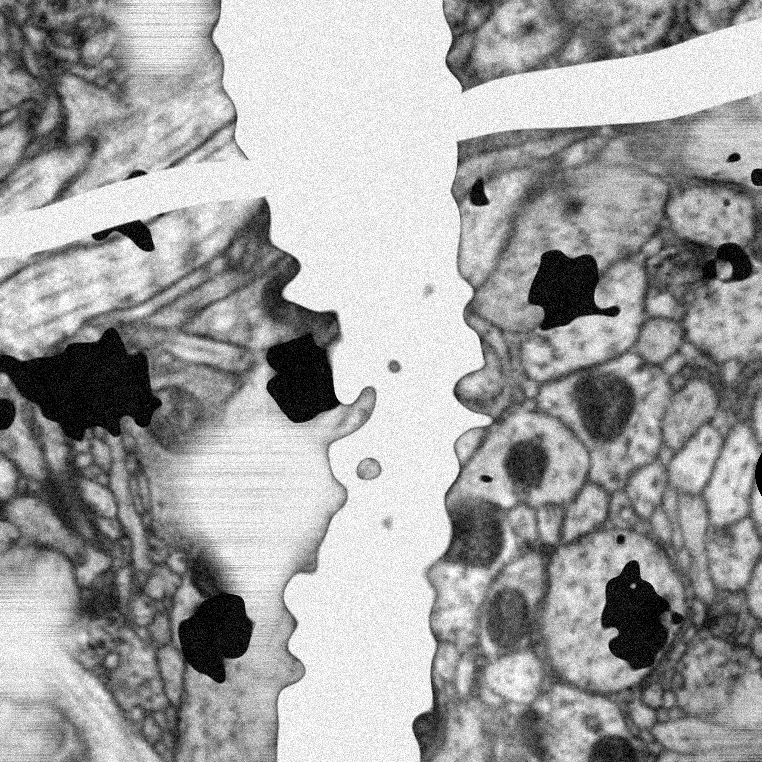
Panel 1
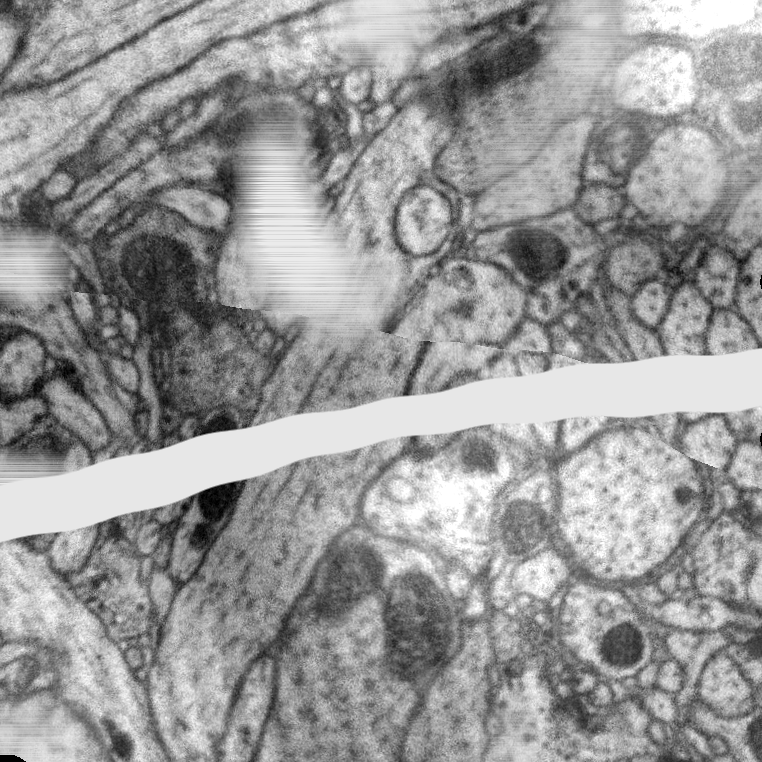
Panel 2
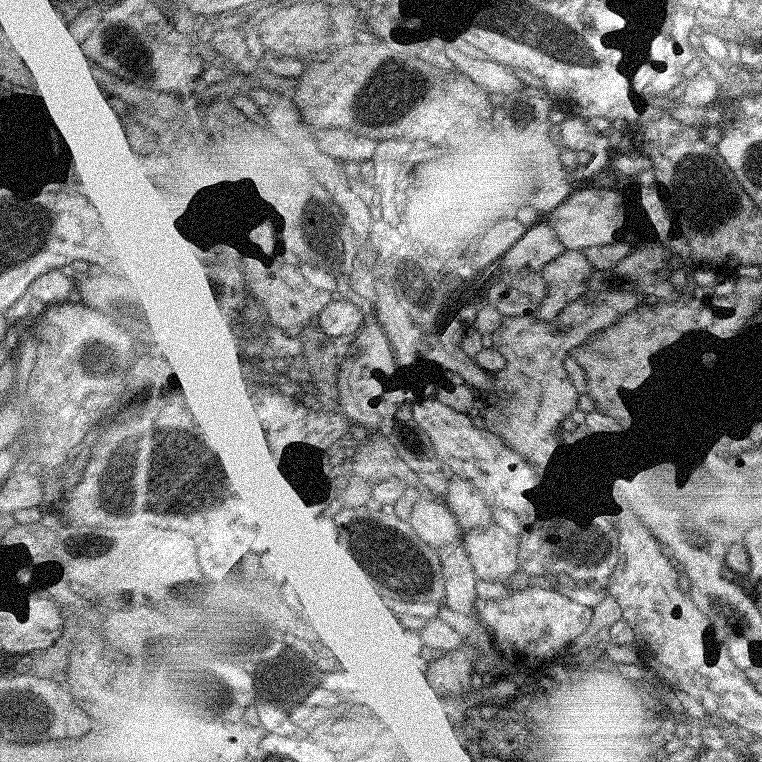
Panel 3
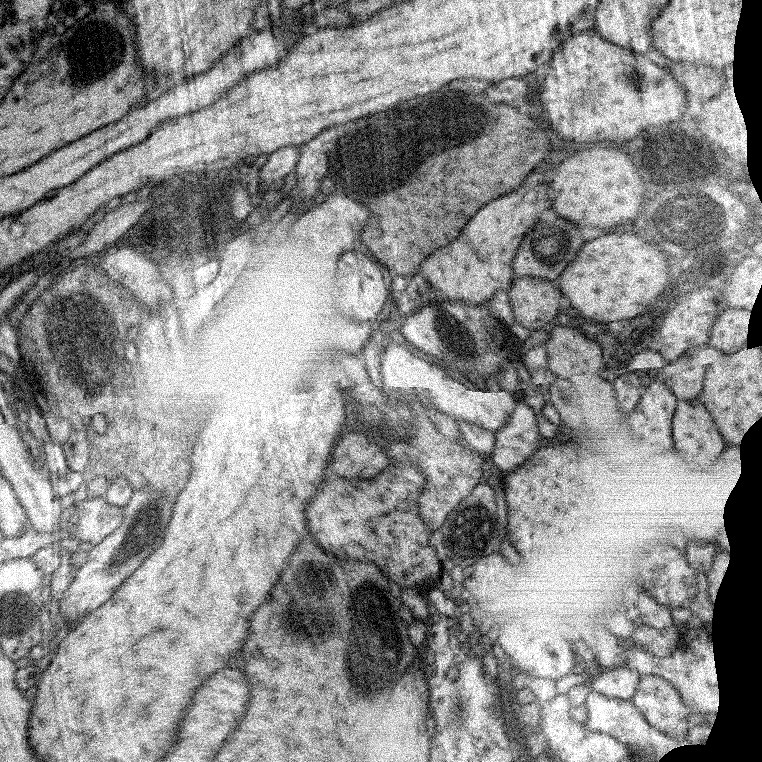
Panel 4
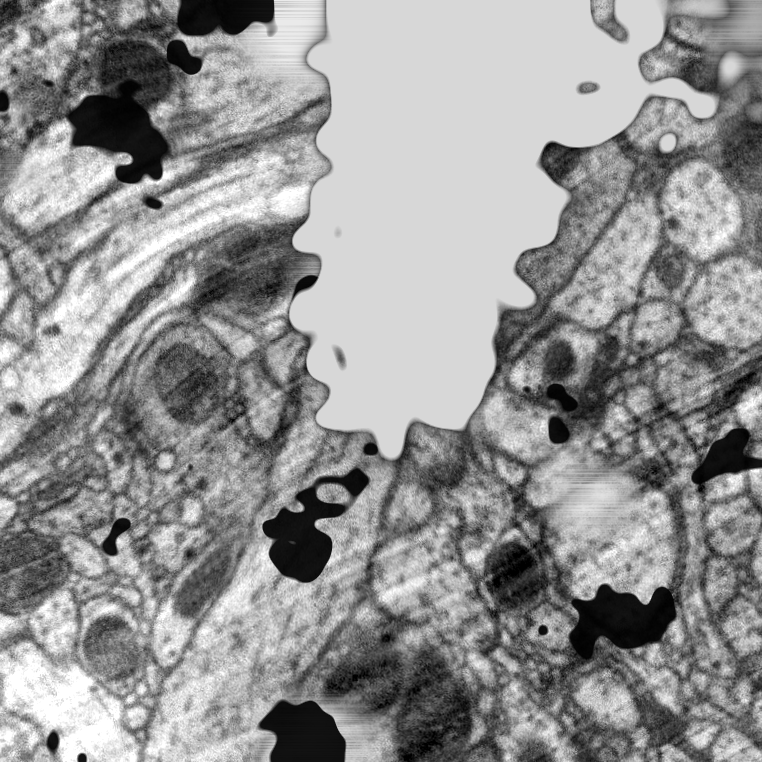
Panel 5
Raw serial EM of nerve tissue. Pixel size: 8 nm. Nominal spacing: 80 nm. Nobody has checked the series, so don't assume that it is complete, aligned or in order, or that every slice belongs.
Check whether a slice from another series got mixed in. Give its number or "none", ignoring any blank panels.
3

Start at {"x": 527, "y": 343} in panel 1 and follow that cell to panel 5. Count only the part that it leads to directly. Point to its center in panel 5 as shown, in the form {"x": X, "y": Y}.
{"x": 610, "y": 279}

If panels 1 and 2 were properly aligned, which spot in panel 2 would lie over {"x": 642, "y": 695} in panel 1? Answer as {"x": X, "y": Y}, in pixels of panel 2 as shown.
{"x": 659, "y": 582}

